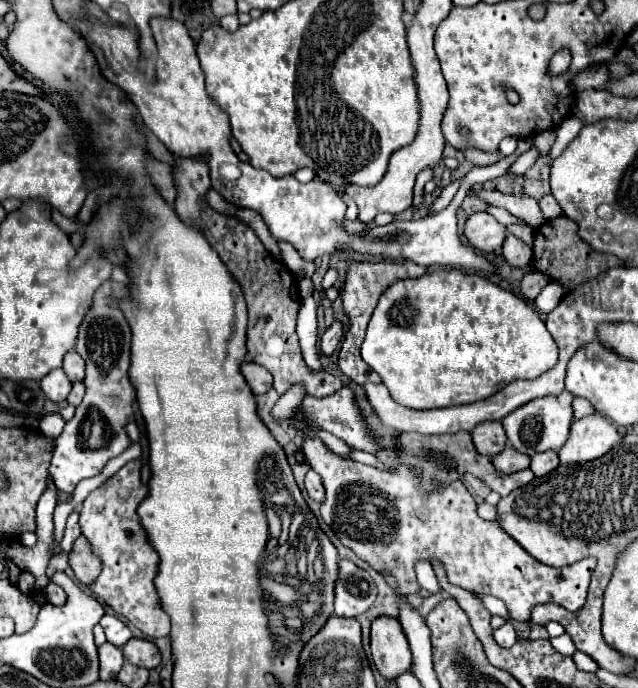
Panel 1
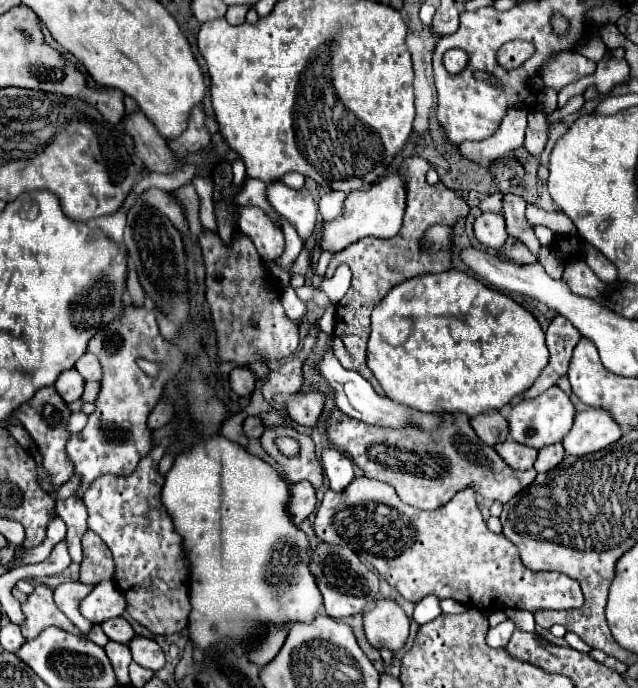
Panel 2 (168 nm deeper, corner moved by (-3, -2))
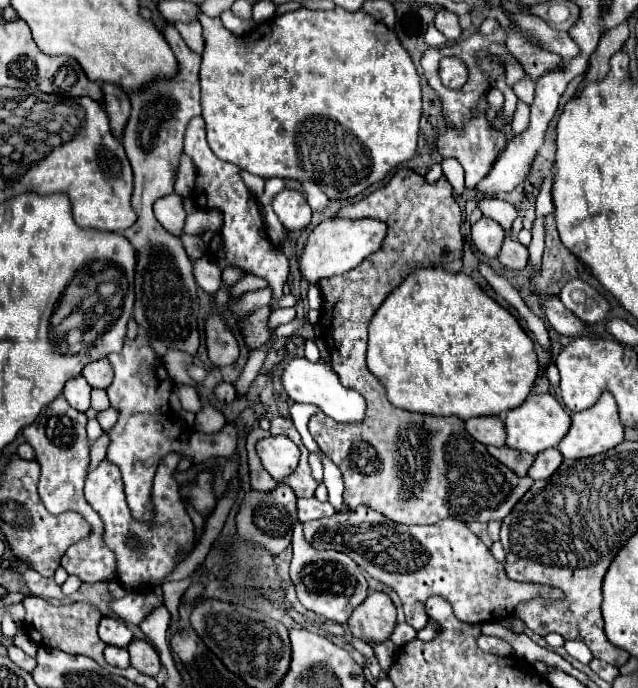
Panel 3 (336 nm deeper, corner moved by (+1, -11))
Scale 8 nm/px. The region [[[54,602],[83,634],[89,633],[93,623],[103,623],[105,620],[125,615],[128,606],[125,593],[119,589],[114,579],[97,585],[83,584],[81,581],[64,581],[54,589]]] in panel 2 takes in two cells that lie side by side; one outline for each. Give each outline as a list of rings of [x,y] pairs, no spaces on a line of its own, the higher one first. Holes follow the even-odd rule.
[[[111,579],[95,585],[95,589],[84,598],[79,608],[82,616],[91,623],[103,623],[125,615],[127,606],[125,593]]]
[[[64,581],[54,589],[54,602],[71,623],[83,634],[88,634],[93,623],[85,619],[79,606],[95,589],[95,585],[83,584],[81,581]]]

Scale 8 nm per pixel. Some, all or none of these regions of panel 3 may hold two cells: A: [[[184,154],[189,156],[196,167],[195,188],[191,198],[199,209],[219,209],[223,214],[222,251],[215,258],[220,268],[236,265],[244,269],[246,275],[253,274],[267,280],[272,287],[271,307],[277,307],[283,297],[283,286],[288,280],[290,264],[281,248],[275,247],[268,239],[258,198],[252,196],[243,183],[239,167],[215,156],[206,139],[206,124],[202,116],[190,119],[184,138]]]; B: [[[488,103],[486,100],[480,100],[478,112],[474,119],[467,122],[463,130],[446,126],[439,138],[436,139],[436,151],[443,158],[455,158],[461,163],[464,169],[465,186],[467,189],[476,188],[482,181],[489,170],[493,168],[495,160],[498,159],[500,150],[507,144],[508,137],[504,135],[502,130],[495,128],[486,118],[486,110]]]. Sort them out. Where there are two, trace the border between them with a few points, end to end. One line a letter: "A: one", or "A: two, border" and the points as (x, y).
A: one
B: one

